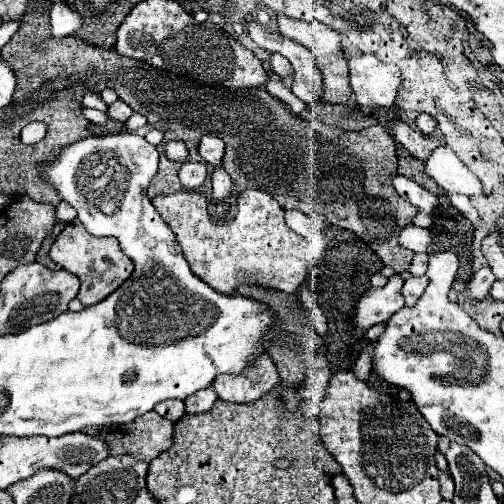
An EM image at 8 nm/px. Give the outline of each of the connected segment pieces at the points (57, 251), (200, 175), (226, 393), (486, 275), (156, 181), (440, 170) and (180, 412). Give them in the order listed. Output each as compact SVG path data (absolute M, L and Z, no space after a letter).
M73 220L63 228L63 232L53 242L49 256L53 262L57 262L65 270L69 270L81 278L81 290L79 290L77 298L81 300L83 306L93 306L93 304L105 300L125 280L129 280L135 270L135 264L127 256L123 256L123 250L119 248L119 240L91 236L79 220Z
M185 162L179 170L179 180L185 190L197 190L207 178L207 168L201 162Z
M261 354L241 374L221 374L213 380L219 398L229 402L253 402L279 384L279 372L269 354Z
M483 266L475 276L471 276L471 284L469 284L469 296L471 302L475 304L475 300L485 298L485 294L491 290L491 284L495 282L495 274L489 266Z
M161 144L157 150L159 150L161 162L159 162L159 170L157 170L157 174L151 180L151 186L147 190L147 194L149 194L151 200L155 200L161 194L175 194L175 192L179 192L179 180L177 180L179 162L169 160L165 156L165 144Z
M447 146L437 148L431 158L425 160L425 172L449 194L465 194L469 198L483 194L483 182L479 176L475 176Z
M167 400L167 402L161 402L155 406L155 412L159 412L161 416L177 422L185 416L185 406L181 400Z

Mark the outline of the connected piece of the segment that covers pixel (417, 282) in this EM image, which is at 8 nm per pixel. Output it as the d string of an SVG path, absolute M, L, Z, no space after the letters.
M411 276L411 278L407 278L407 280L405 280L405 284L403 284L403 298L405 298L405 306L413 306L413 304L421 298L423 290L427 288L427 284L429 284L429 278L427 278L427 276L419 276L419 278Z

